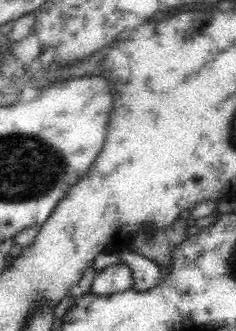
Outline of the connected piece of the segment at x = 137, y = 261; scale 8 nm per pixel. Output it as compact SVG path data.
M123 250L118 254L122 262L125 262L133 274L134 291L144 292L153 288L163 277L161 268L150 259L141 254Z

